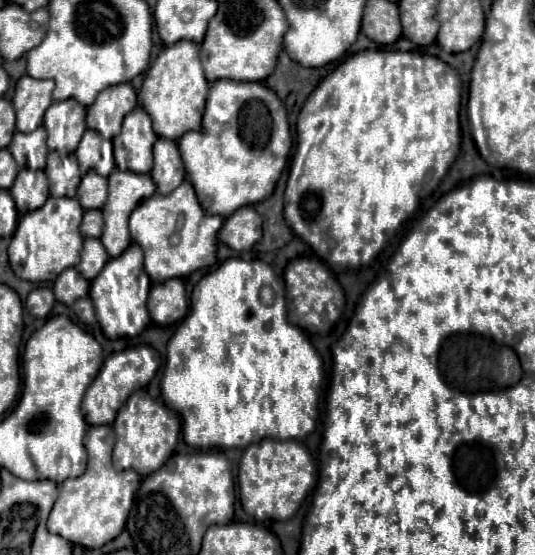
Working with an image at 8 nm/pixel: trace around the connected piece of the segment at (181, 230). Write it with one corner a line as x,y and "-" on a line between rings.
185,180
171,194
153,194
129,218
129,232
133,242
145,252
145,270
153,284
161,284
169,278
183,278
217,260
217,232
223,226
223,218
207,216
195,196
189,180

